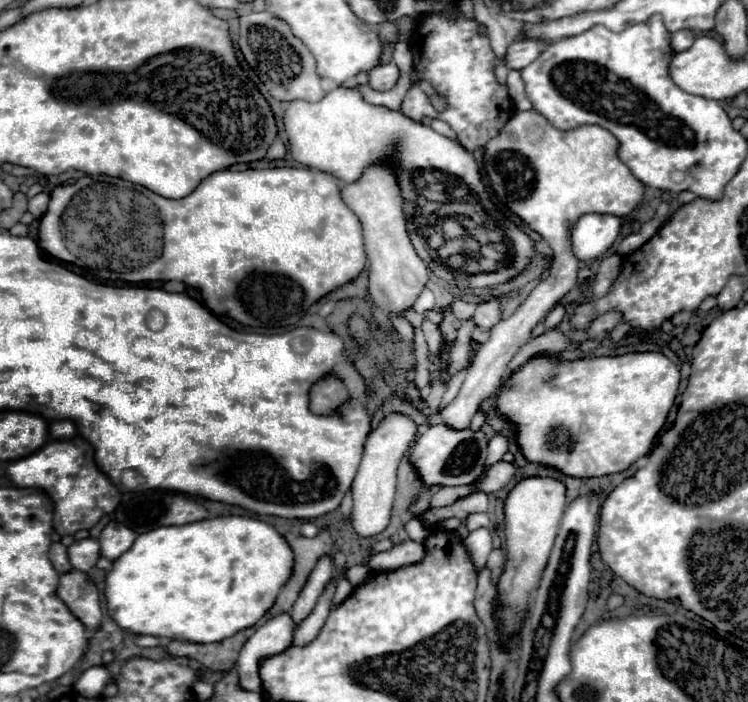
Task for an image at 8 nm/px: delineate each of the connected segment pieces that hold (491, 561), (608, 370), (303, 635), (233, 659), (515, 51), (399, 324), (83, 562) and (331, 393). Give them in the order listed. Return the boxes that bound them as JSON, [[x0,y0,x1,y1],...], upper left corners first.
[[487,549,505,583],[495,353,679,477],[293,581,335,647],[167,627,255,673],[507,39,549,69],[391,317,415,343],[69,537,101,571],[311,375,347,415]]

